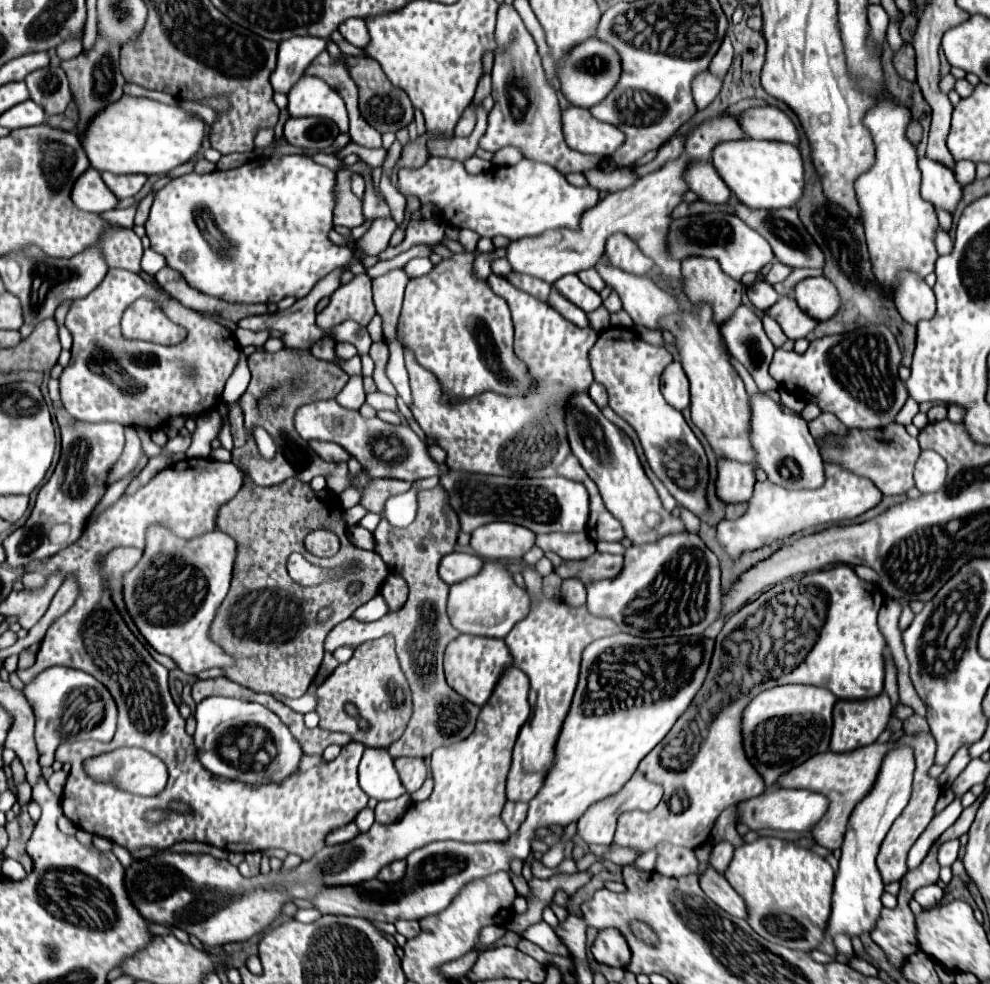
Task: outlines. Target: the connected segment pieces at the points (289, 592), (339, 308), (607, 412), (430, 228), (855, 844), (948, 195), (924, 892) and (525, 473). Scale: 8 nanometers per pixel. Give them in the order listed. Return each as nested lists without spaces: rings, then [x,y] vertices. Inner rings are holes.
[[[290,477],[278,485],[272,485],[272,487],[254,485],[252,491],[242,487],[234,499],[230,499],[228,503],[224,503],[220,507],[218,517],[216,517],[216,527],[220,531],[228,533],[236,541],[232,585],[230,585],[226,599],[218,607],[212,625],[210,625],[212,641],[216,645],[220,645],[236,661],[232,667],[222,669],[224,677],[228,677],[228,679],[252,689],[252,691],[258,691],[258,693],[282,693],[286,697],[302,697],[306,693],[306,689],[312,685],[312,681],[320,669],[322,655],[324,655],[324,639],[326,639],[328,631],[332,627],[336,627],[340,621],[348,619],[356,607],[364,605],[366,601],[370,601],[380,591],[382,581],[388,577],[388,567],[376,551],[358,549],[356,545],[350,543],[348,527],[344,523],[342,511],[344,511],[342,503],[340,503],[340,497],[336,493],[324,489],[324,491],[320,491],[320,497],[318,497],[318,493],[308,483],[302,483],[294,477]],[[314,529],[328,529],[328,531],[334,531],[338,535],[340,551],[334,557],[316,559],[310,553],[306,553],[304,537]],[[294,551],[302,553],[308,561],[318,563],[322,567],[344,567],[350,561],[360,561],[364,565],[364,569],[354,573],[354,575],[346,575],[340,581],[328,581],[328,583],[322,583],[318,587],[302,587],[296,581],[292,581],[288,571],[286,571],[286,559]],[[352,581],[362,583],[362,587],[354,595],[348,593],[348,587]],[[322,607],[332,609],[330,619],[324,623],[318,621],[318,611]]]
[[[356,275],[350,283],[340,285],[336,293],[332,293],[328,307],[318,313],[316,325],[326,333],[336,325],[352,319],[360,325],[368,325],[376,315],[372,303],[372,285],[368,275]]]
[[[606,406],[606,409],[602,410],[603,415],[608,419],[608,421],[612,421],[616,427],[620,427],[632,441],[634,441],[634,447],[636,447],[636,451],[640,453],[642,451],[642,447],[640,447],[640,443],[638,443],[638,437],[636,437],[636,433],[634,433],[634,429],[624,421],[624,419],[620,419],[609,406]]]
[[[440,219],[412,221],[412,225],[406,231],[406,239],[398,247],[388,247],[384,253],[380,253],[380,259],[392,259],[398,253],[402,253],[408,247],[414,247],[418,243],[428,243],[428,245],[440,243],[440,239],[444,237],[444,229],[446,229],[446,225]]]
[[[898,745],[890,749],[882,761],[876,783],[872,785],[868,795],[854,807],[848,821],[848,829],[844,833],[844,841],[842,841],[840,869],[834,881],[832,915],[828,921],[826,935],[834,937],[838,933],[848,933],[850,937],[856,937],[856,935],[862,935],[864,931],[872,931],[872,927],[876,925],[876,919],[880,917],[880,909],[882,909],[880,897],[884,893],[884,883],[876,867],[876,855],[890,825],[908,805],[908,799],[912,795],[914,769],[916,765],[914,765],[912,747]]]
[[[926,157],[918,161],[918,167],[922,171],[922,197],[930,201],[936,209],[944,209],[952,215],[962,199],[962,187],[954,179],[952,171],[940,167],[940,163],[932,163]]]
[[[926,885],[926,887],[920,887],[920,889],[914,893],[914,899],[922,905],[922,909],[936,907],[936,905],[940,903],[942,897],[944,897],[944,889],[938,887],[938,885]]]
[[[490,275],[488,283],[492,291],[500,297],[506,299],[510,311],[512,311],[512,321],[516,329],[516,339],[514,339],[514,353],[516,357],[526,365],[532,381],[538,381],[538,387],[532,389],[528,395],[518,395],[518,397],[508,397],[508,395],[498,395],[498,393],[482,393],[474,395],[474,399],[456,399],[450,397],[442,391],[438,379],[426,371],[424,367],[418,365],[416,357],[412,351],[404,351],[406,359],[406,369],[410,375],[410,387],[412,387],[412,415],[420,423],[422,431],[426,435],[436,437],[438,445],[446,449],[448,459],[446,465],[450,469],[460,469],[460,471],[472,471],[472,473],[484,473],[484,475],[506,475],[506,477],[552,477],[552,475],[562,475],[572,481],[584,483],[584,487],[590,493],[590,519],[588,519],[588,535],[594,541],[620,541],[624,537],[620,521],[612,517],[612,513],[604,507],[600,493],[596,491],[596,483],[586,475],[578,459],[570,451],[568,435],[566,435],[566,405],[576,393],[586,393],[588,387],[592,385],[592,371],[588,363],[588,353],[590,347],[596,343],[598,333],[590,327],[578,327],[564,319],[556,309],[552,309],[548,303],[516,289],[506,277],[500,275]]]

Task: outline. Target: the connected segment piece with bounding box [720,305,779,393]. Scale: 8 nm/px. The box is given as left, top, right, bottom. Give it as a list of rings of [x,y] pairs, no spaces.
[[[740,305],[736,309],[736,313],[732,315],[730,321],[726,321],[722,327],[720,327],[720,333],[730,349],[730,353],[750,371],[757,387],[761,392],[768,392],[770,390],[776,390],[779,388],[779,384],[770,376],[768,369],[770,361],[772,361],[772,355],[774,355],[774,345],[772,341],[766,337],[764,329],[762,329],[762,319],[746,305]]]

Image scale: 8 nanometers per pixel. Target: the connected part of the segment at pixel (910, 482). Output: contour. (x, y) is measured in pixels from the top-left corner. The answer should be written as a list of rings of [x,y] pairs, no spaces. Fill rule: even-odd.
[[[892,423],[884,429],[848,429],[846,435],[826,433],[822,439],[822,459],[828,463],[840,463],[854,475],[868,477],[884,495],[908,493],[914,487],[914,465],[920,457],[920,445],[916,437],[908,435],[904,425]],[[876,457],[876,463],[874,463]],[[908,473],[908,477],[906,477]]]

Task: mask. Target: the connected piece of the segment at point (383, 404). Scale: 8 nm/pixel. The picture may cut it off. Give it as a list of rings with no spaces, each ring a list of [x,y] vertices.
[[[377,390],[373,393],[367,394],[365,402],[373,407],[376,411],[391,408],[391,410],[394,410],[400,415],[401,423],[407,424],[405,417],[398,410],[395,397],[389,396]]]

